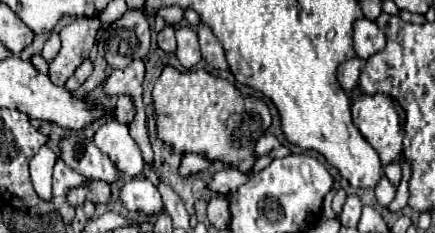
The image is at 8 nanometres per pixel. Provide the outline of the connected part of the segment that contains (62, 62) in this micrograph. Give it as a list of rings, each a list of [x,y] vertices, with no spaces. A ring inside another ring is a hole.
[[[76,18],[72,24],[64,26],[60,32],[62,48],[58,56],[50,62],[48,76],[54,84],[64,86],[74,70],[88,58],[92,46],[96,44],[96,32],[100,28],[98,18]]]

